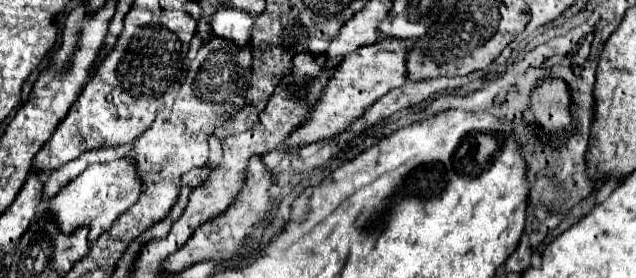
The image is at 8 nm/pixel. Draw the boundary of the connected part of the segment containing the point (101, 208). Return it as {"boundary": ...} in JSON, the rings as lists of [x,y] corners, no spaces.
{"boundary":[[[122,157],[106,163],[92,163],[88,165],[74,181],[70,181],[48,205],[50,213],[56,217],[62,233],[72,233],[74,229],[86,225],[92,233],[88,233],[88,241],[94,241],[102,235],[116,217],[120,217],[126,209],[138,201],[140,193],[144,191],[142,175],[134,165],[134,157]]]}

